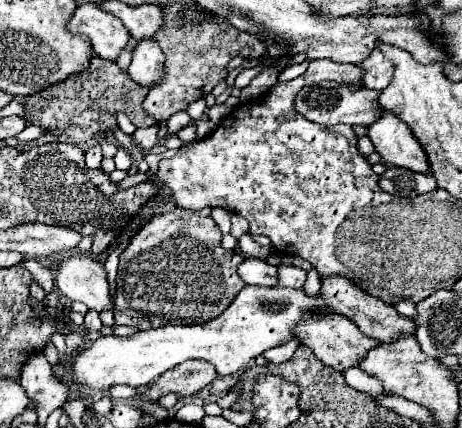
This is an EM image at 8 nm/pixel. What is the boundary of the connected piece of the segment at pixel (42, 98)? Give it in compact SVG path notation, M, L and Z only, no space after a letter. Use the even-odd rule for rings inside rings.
M93 56L91 66L83 74L73 76L67 82L55 84L51 88L45 88L33 96L27 96L27 102L23 106L27 112L25 120L27 124L35 124L35 126L39 122L47 130L51 130L51 134L55 136L73 138L79 142L93 140L95 136L103 136L107 128L115 128L115 114L125 110L129 120L137 128L149 128L155 124L155 120L149 114L145 114L141 106L147 92L149 88L137 86L133 80L129 80L129 74L119 70L115 62Z

